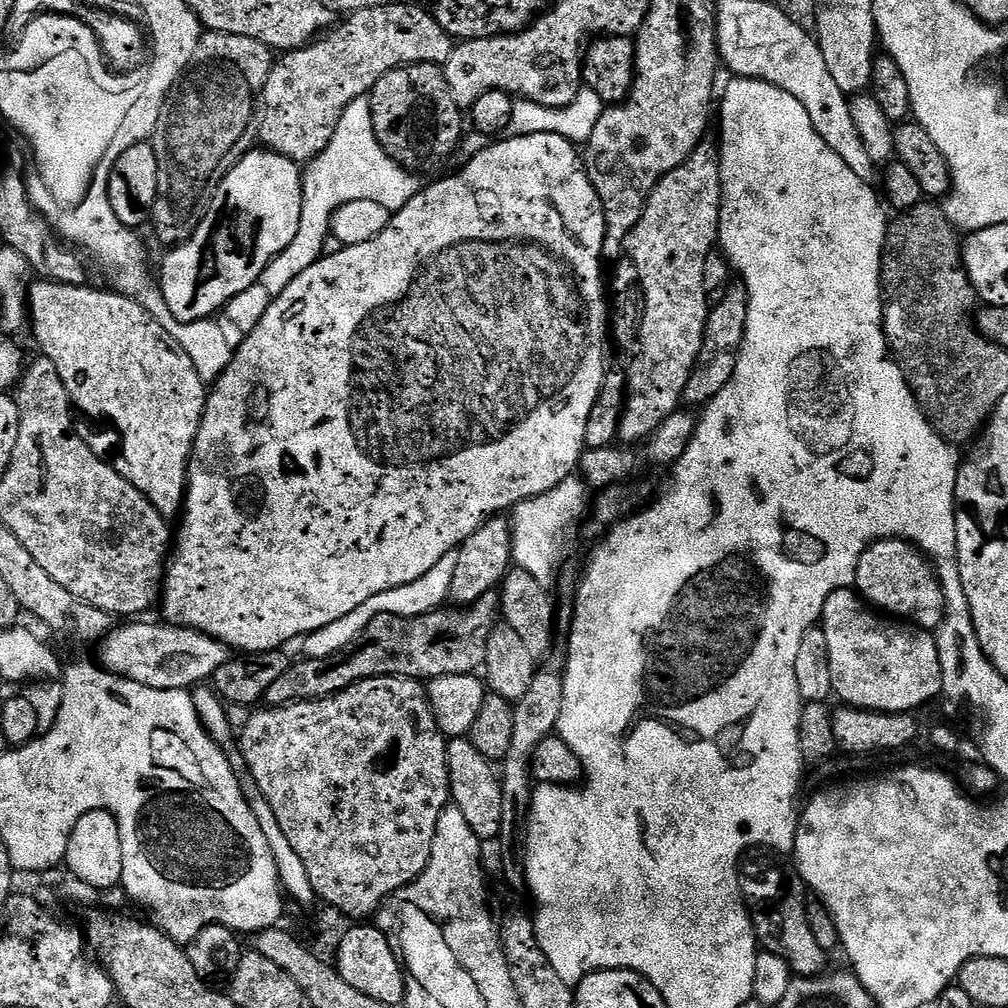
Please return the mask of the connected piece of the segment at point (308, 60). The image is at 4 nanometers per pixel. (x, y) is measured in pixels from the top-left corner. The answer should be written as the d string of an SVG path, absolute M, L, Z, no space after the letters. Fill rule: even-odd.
M389 2L386 6L363 8L362 10L351 13L347 18L341 20L344 21L342 21L341 24L339 21L335 27L325 31L323 35L313 40L312 43L307 44L304 48L295 48L292 52L283 53L283 55L273 63L272 73L268 76L268 81L264 87L262 111L258 116L258 123L260 125L258 140L267 151L277 152L297 162L311 162L314 157L322 154L322 150L326 150L330 138L334 138L334 130L338 126L338 118L342 118L346 106L350 106L350 102L354 102L354 98L368 96L369 93L371 93L372 87L374 87L383 76L390 74L390 70L404 67L405 64L438 64L443 66L450 58L450 54L454 47L452 37L446 34L446 30L442 30L442 26L438 26L438 22L432 17L431 11L429 11L427 7L419 8L416 4L396 4L396 2Z

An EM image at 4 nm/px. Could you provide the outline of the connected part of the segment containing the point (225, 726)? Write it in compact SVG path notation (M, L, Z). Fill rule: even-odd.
M197 685L192 691L192 701L194 702L195 712L199 716L204 729L208 732L217 745L226 751L228 762L236 776L241 777L240 789L243 790L243 796L250 806L251 812L258 819L258 824L262 829L262 834L266 837L266 842L271 850L271 856L274 858L275 868L278 870L281 889L283 893L291 900L291 898L304 910L312 910L318 905L318 897L313 886L310 885L309 874L306 872L306 866L302 863L302 858L299 858L295 853L294 848L290 846L290 842L286 839L286 834L282 833L281 826L278 825L278 820L274 817L274 812L270 809L269 803L266 802L265 796L258 790L258 786L252 780L252 777L247 775L248 767L245 764L245 758L241 754L239 747L234 746L236 742L236 730L232 728L232 722L226 711L227 707L224 702L215 692L215 689L209 685Z

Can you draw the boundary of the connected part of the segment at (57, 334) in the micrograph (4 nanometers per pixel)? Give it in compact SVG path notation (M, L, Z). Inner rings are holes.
M43 278L37 279L28 289L27 315L30 317L30 330L32 328L37 342L40 343L39 351L46 358L50 358L50 362L54 362L62 378L62 386L66 386L66 394L72 402L73 409L79 415L81 412L82 415L89 416L100 424L109 424L120 435L120 460L124 463L124 465L119 465L120 473L152 503L154 510L158 510L158 514L162 514L169 522L175 521L181 515L184 493L188 490L188 459L192 457L192 447L204 417L206 385L202 382L202 378L198 378L198 370L194 370L194 362L190 362L190 354L186 354L186 350L182 350L178 342L174 342L172 335L137 300L122 296L115 290L99 292L98 289L92 287L83 284L59 284Z

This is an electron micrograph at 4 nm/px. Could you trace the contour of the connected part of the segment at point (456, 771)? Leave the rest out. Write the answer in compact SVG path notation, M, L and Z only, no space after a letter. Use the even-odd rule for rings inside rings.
M452 738L448 740L448 777L450 778L451 803L466 817L470 830L482 842L488 842L502 833L502 786L501 777L494 769L493 761L482 758L474 750L471 739Z

